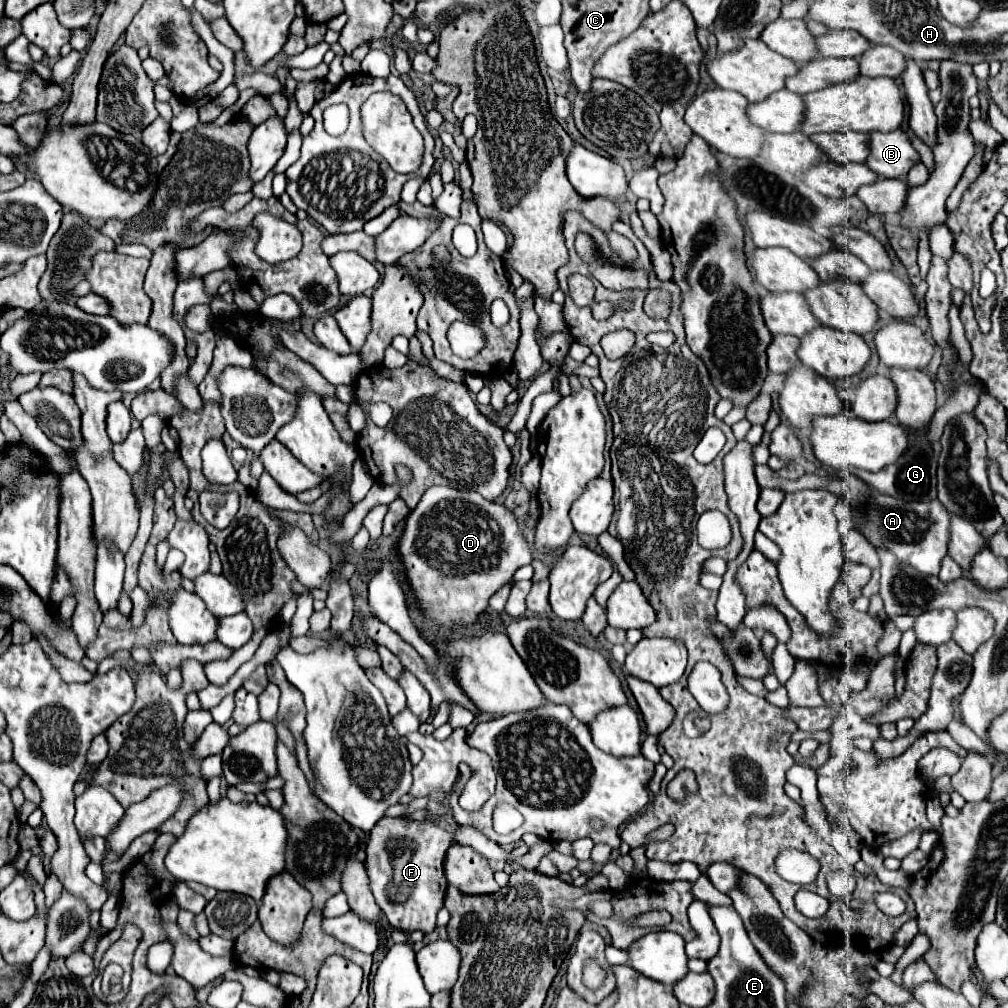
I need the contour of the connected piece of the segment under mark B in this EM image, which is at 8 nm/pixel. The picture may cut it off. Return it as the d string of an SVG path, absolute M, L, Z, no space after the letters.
M902 129L890 133L870 133L870 155L866 165L878 173L878 177L904 177L918 161L918 151L912 147Z

